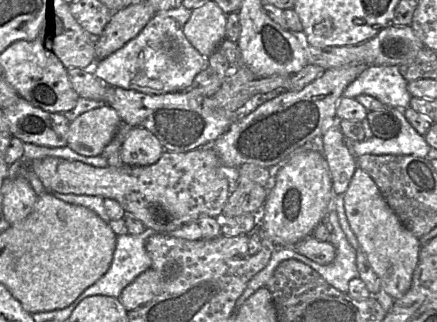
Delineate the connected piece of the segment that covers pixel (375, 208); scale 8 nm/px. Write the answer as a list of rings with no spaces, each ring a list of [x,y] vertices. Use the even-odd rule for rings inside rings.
[[[357,163],[343,198],[349,225],[357,237],[360,249],[378,276],[381,288],[395,300],[401,298],[410,289],[413,273],[419,262],[419,238],[401,223],[376,183]]]

